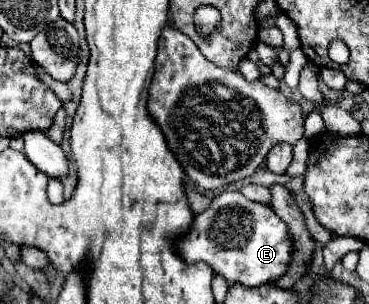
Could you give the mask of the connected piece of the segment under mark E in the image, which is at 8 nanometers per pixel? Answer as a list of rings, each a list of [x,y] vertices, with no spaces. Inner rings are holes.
[[[224,191],[212,199],[210,207],[194,217],[192,231],[178,243],[178,253],[186,263],[206,261],[214,273],[228,279],[228,285],[242,283],[258,287],[278,279],[292,253],[292,239],[284,221],[264,203],[252,203],[240,191]]]

